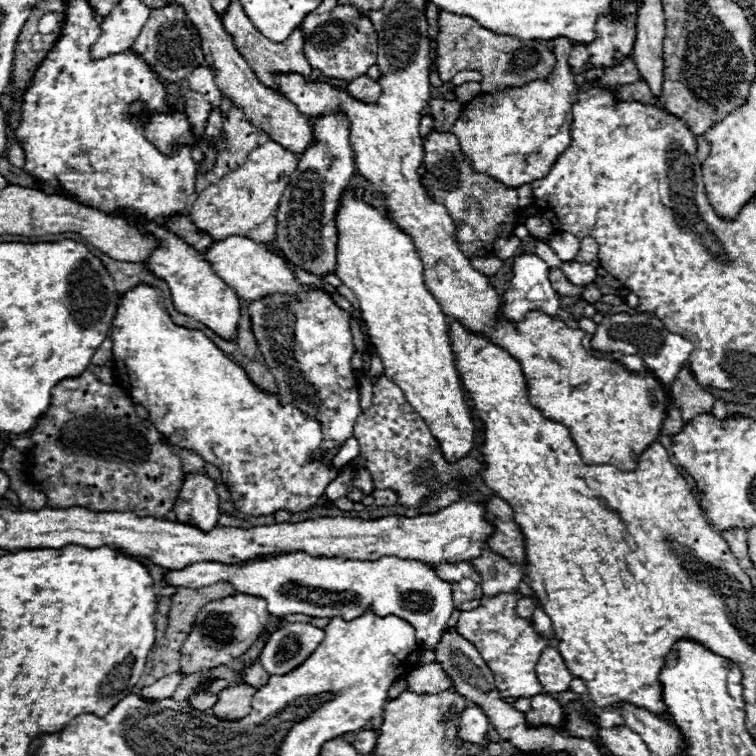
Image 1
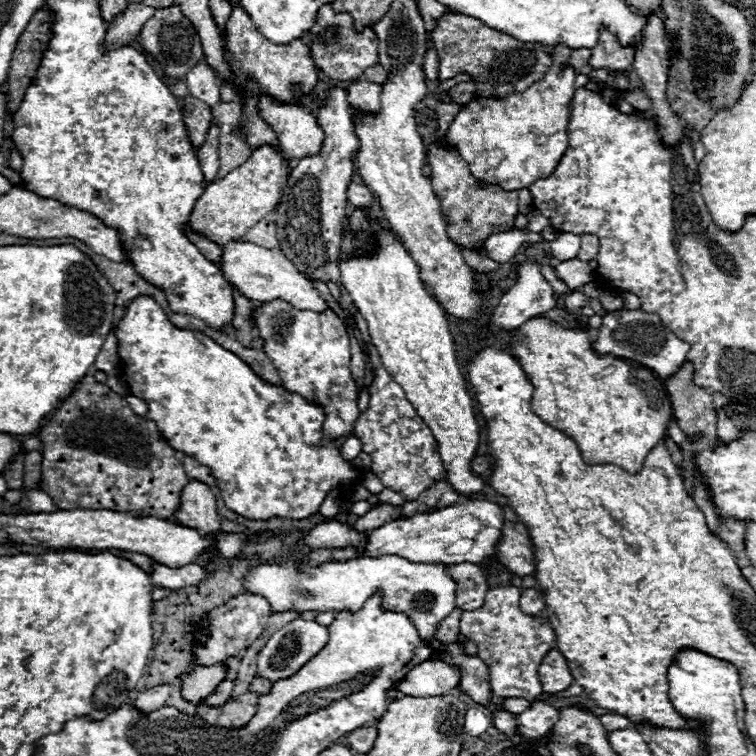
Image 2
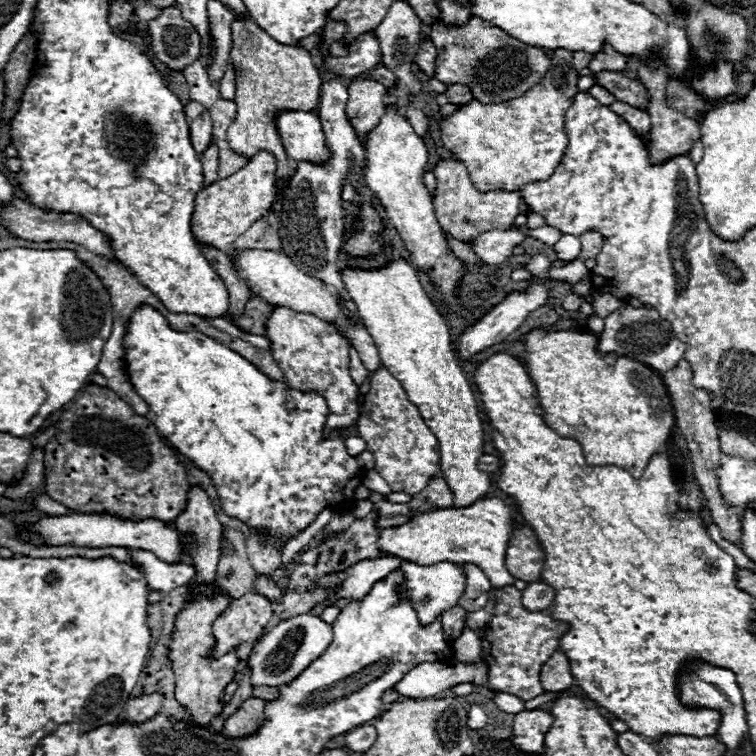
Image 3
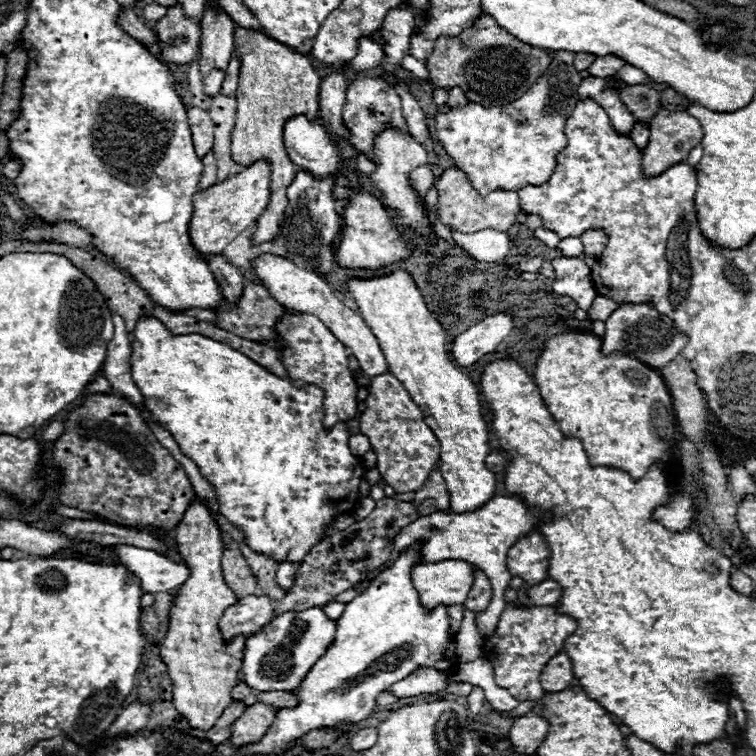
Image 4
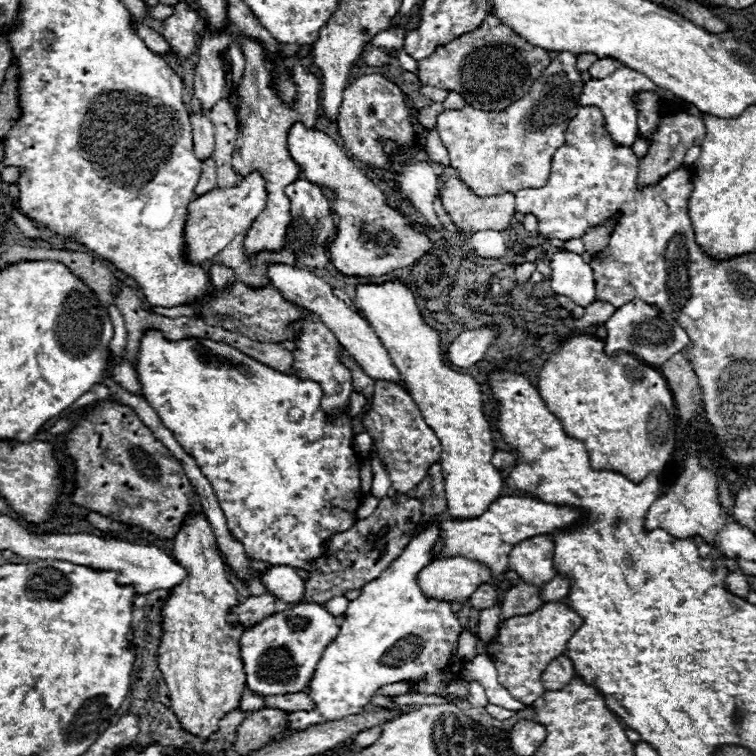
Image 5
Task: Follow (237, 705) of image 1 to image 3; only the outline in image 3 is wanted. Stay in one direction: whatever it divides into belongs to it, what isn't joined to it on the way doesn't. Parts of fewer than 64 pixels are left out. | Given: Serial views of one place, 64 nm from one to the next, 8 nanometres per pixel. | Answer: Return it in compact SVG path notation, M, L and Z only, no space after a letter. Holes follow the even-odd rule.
M248 698L244 706L226 720L224 734L230 738L246 738L256 734L264 722L264 700Z

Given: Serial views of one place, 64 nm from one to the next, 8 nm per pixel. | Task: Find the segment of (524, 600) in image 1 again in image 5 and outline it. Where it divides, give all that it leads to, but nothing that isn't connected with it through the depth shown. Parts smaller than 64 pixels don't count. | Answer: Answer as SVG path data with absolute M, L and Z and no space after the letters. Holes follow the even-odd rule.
M556 576L554 580L550 580L548 584L542 586L542 598L544 598L544 602L562 600L562 598L568 596L568 592L570 592L570 580L562 578L562 576Z

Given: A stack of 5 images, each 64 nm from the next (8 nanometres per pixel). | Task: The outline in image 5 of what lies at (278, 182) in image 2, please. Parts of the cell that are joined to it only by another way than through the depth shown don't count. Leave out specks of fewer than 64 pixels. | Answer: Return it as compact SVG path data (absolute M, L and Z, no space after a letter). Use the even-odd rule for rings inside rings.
M252 172L244 180L240 180L234 188L224 190L212 190L196 200L190 202L186 224L184 224L184 256L190 264L202 264L210 260L214 254L218 254L224 246L228 246L236 234L246 232L254 218L264 210L266 206L266 188L264 180L258 172Z

